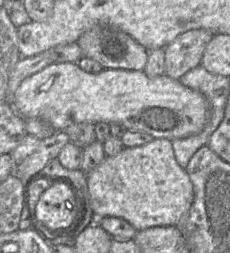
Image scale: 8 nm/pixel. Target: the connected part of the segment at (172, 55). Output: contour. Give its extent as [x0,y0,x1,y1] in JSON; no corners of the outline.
[165,29,213,79]

